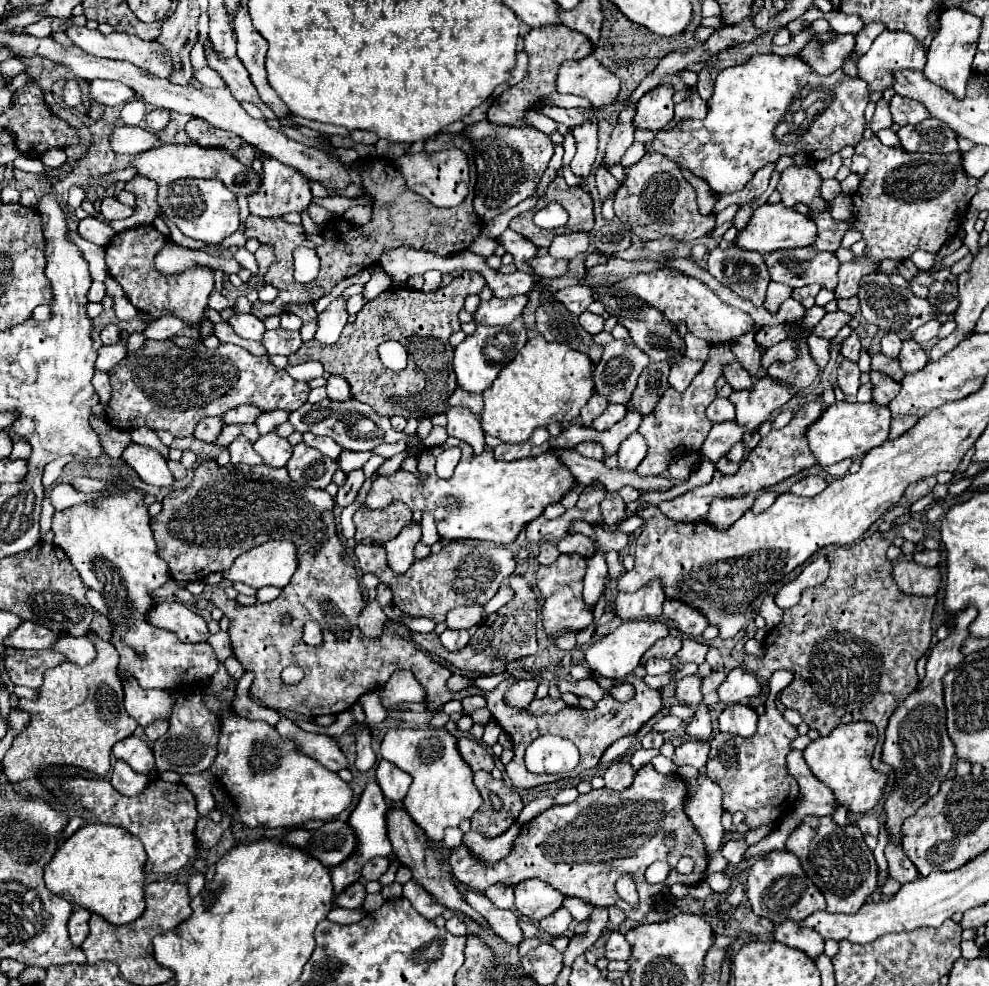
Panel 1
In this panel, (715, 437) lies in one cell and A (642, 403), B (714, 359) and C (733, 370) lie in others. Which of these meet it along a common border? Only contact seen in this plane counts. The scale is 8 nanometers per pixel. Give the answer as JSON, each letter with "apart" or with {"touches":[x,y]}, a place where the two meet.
{"A":"apart","B":{"touches":[705,438]},"C":"apart"}

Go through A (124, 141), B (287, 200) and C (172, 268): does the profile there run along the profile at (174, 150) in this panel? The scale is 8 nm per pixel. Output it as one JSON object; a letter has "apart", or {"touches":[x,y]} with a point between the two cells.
{"A":{"touches":[145,150]},"B":{"touches":[257,188]},"C":"apart"}

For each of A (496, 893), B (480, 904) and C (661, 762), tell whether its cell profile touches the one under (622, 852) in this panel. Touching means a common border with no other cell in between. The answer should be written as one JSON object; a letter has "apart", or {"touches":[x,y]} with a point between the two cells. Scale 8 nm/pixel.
{"A":{"touches":[497,883]},"B":{"touches":[468,887]},"C":{"touches":[661,772]}}

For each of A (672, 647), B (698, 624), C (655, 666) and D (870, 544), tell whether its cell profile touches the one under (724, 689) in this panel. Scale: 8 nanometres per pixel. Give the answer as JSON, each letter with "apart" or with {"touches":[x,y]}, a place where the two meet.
{"A":"apart","B":"apart","C":"apart","D":{"touches":[748,670]}}

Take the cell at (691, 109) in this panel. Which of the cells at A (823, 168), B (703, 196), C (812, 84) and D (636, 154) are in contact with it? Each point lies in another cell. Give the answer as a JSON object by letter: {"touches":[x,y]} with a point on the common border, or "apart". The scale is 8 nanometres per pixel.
{"A":"apart","B":"apart","C":{"touches":[695,118]},"D":"apart"}

